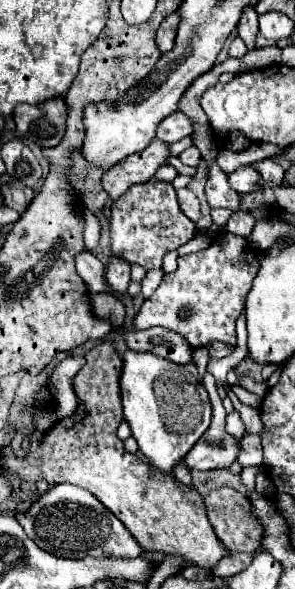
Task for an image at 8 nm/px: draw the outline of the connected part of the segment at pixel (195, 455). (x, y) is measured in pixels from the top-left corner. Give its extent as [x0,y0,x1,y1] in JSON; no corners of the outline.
[183,372,241,470]

